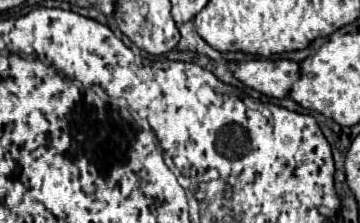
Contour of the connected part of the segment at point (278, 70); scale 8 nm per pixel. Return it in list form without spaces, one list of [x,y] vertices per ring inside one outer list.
[[[245,60],[235,66],[235,76],[245,86],[273,98],[285,98],[301,76],[299,62],[293,60]]]

